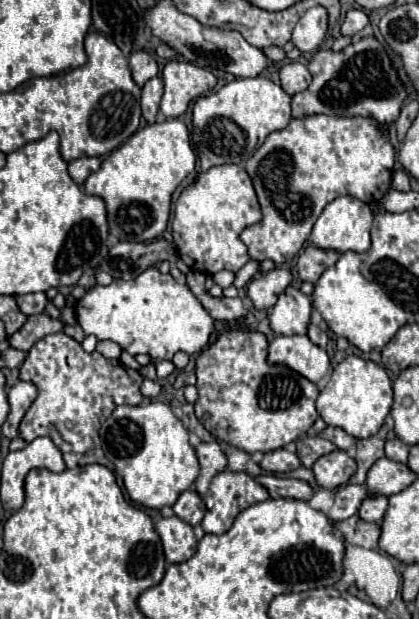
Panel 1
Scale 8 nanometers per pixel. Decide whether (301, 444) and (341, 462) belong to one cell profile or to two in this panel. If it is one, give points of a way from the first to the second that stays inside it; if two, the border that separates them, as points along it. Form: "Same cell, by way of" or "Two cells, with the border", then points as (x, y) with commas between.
Two cells, with the border (312, 469), (313, 464), (321, 456), (330, 454), (336, 449)

